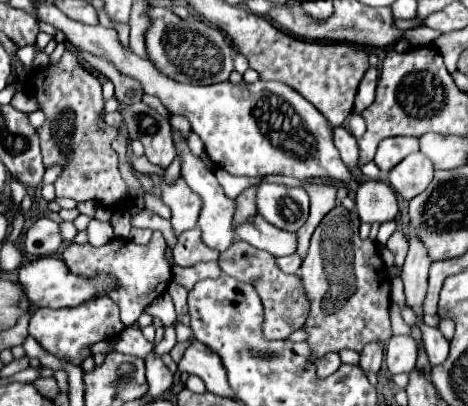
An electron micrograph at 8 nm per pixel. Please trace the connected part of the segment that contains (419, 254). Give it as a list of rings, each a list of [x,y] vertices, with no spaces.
[[[409,237],[409,255],[403,263],[401,281],[405,285],[405,299],[407,307],[423,319],[423,301],[427,293],[427,275],[429,275],[429,257],[425,257],[425,249],[421,249],[421,241],[417,237]]]

